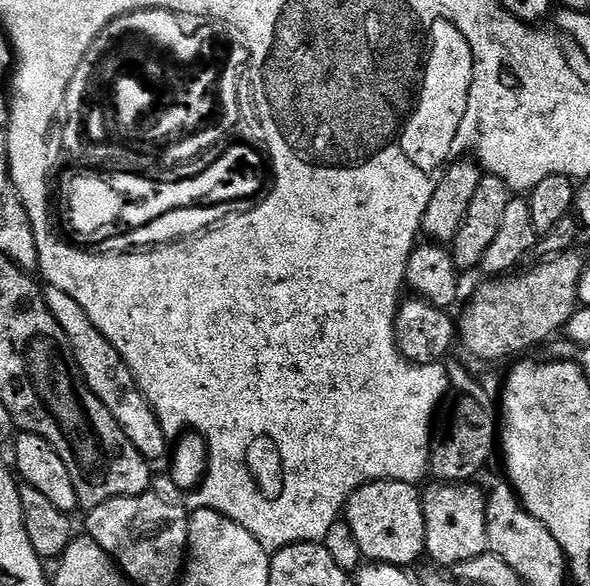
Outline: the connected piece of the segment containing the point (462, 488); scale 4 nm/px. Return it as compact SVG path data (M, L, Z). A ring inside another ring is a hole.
M472 482L462 484L435 485L422 496L424 506L424 550L427 559L432 559L436 566L449 564L455 566L472 558L478 558L488 551L488 535L486 534L486 506L485 493L479 492Z

